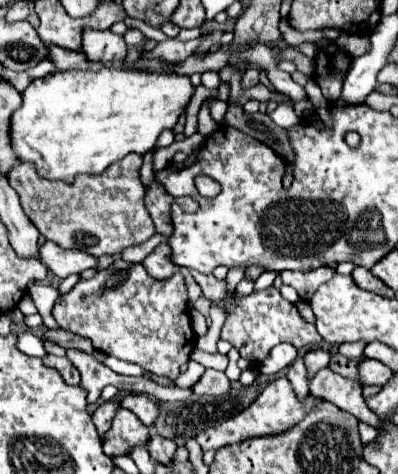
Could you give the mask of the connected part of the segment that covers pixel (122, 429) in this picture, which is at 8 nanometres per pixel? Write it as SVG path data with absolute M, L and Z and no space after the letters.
M118 409L112 427L104 433L102 447L110 457L128 455L134 447L146 445L150 439L150 429L142 425L142 421L128 409Z

